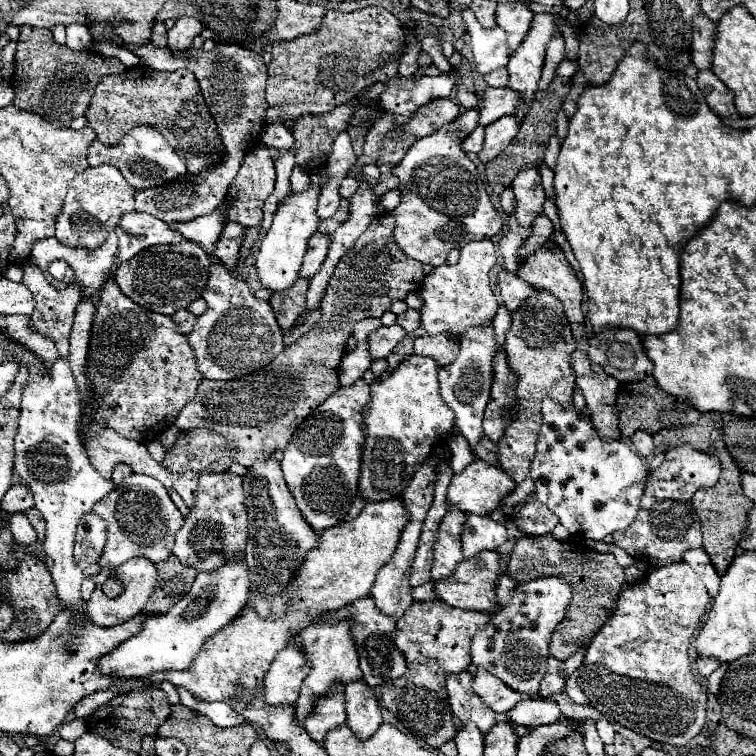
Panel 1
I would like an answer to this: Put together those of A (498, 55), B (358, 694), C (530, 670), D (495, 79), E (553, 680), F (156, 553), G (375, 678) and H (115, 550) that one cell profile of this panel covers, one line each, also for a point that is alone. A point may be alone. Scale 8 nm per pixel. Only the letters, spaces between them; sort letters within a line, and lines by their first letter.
A
B
C
D
E
F H
G

